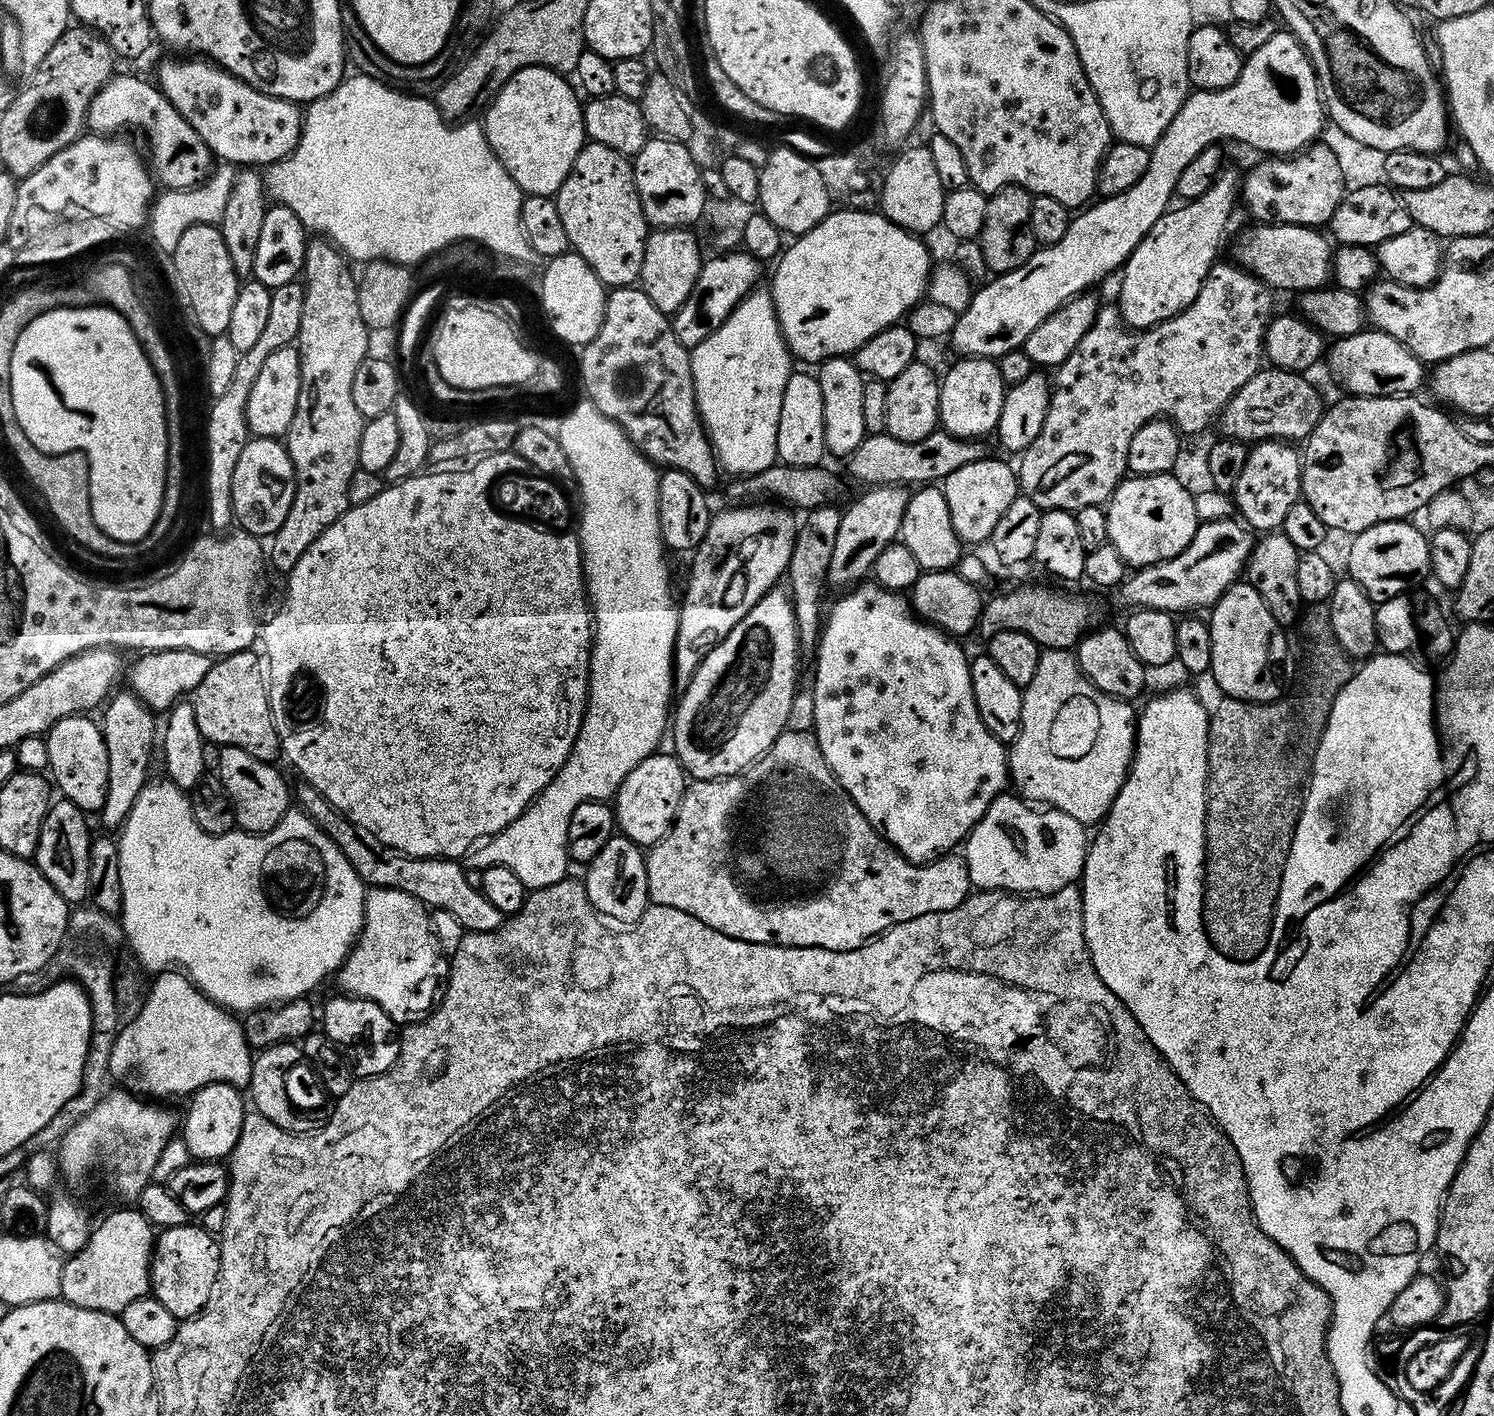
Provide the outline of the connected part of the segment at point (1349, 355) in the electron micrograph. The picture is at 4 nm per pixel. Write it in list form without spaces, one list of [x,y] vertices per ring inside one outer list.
[[[1361,330],[1352,336],[1342,336],[1335,341],[1336,344],[1327,349],[1326,363],[1331,372],[1331,379],[1340,383],[1345,393],[1353,396],[1406,396],[1415,393],[1420,383],[1425,383],[1425,365],[1414,355],[1398,338],[1379,330]]]

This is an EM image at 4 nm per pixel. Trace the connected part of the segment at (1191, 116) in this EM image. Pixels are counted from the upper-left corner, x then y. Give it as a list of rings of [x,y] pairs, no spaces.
[[[1278,30],[1272,35],[1270,42],[1265,42],[1258,50],[1247,53],[1238,78],[1230,86],[1209,92],[1189,91],[1178,114],[1170,118],[1170,126],[1166,126],[1158,142],[1152,144],[1150,162],[1146,162],[1146,174],[1142,174],[1142,178],[1138,178],[1134,186],[1089,203],[1083,211],[1072,216],[1066,234],[1062,234],[1058,242],[1037,247],[1033,256],[1022,262],[1018,270],[993,275],[989,284],[984,284],[981,288],[979,285],[973,291],[971,302],[957,315],[956,325],[950,335],[953,350],[960,352],[956,354],[964,358],[999,358],[1008,352],[1023,349],[1026,334],[1030,334],[1034,326],[1039,326],[1043,320],[1050,318],[1050,314],[1054,314],[1058,306],[1089,291],[1093,287],[1091,284],[1098,283],[1115,268],[1116,271],[1123,269],[1130,254],[1148,237],[1148,231],[1152,229],[1154,222],[1158,222],[1158,218],[1162,218],[1162,214],[1173,203],[1182,170],[1186,170],[1186,166],[1190,166],[1190,162],[1194,162],[1194,158],[1198,158],[1202,150],[1224,142],[1220,140],[1237,140],[1240,144],[1249,144],[1250,147],[1264,152],[1260,154],[1283,158],[1303,152],[1319,137],[1316,135],[1323,130],[1324,124],[1326,125],[1324,97],[1320,95],[1320,83],[1314,66],[1298,38],[1287,30]]]

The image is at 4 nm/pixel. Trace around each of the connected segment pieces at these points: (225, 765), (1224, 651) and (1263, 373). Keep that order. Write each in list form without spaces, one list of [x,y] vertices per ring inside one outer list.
[[[221,747],[220,769],[218,775],[220,781],[226,786],[230,794],[230,802],[234,806],[236,815],[236,828],[245,832],[259,834],[269,832],[290,811],[290,784],[284,781],[284,776],[275,767],[275,763],[267,760],[259,760],[246,750],[241,748]]]
[[[1234,583],[1211,605],[1211,612],[1212,617],[1206,620],[1212,659],[1210,676],[1216,679],[1217,686],[1224,691],[1223,695],[1234,700],[1249,700],[1252,704],[1271,704],[1273,700],[1279,700],[1282,689],[1276,681],[1276,667],[1283,662],[1288,644],[1284,641],[1285,629],[1276,621],[1274,614],[1270,614],[1266,602],[1262,602],[1262,594],[1258,594],[1250,583]]]
[[[1275,366],[1261,367],[1259,372],[1230,398],[1218,417],[1218,425],[1225,437],[1245,442],[1282,440],[1307,441],[1322,415],[1321,393],[1299,372]]]

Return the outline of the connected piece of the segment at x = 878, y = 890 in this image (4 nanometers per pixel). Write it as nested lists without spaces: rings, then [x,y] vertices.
[[[784,731],[774,742],[766,755],[750,768],[745,768],[737,776],[727,776],[721,780],[692,780],[684,789],[684,797],[676,815],[672,829],[646,852],[646,878],[648,879],[648,899],[653,904],[674,906],[698,922],[706,922],[714,930],[730,938],[750,941],[757,946],[781,946],[793,948],[825,948],[826,950],[854,950],[867,944],[869,940],[880,935],[887,928],[922,914],[934,914],[942,910],[954,910],[973,891],[974,885],[963,855],[945,854],[926,864],[913,864],[912,861],[894,847],[885,836],[877,832],[876,827],[858,810],[856,803],[846,794],[830,770],[815,735],[808,732]]]

